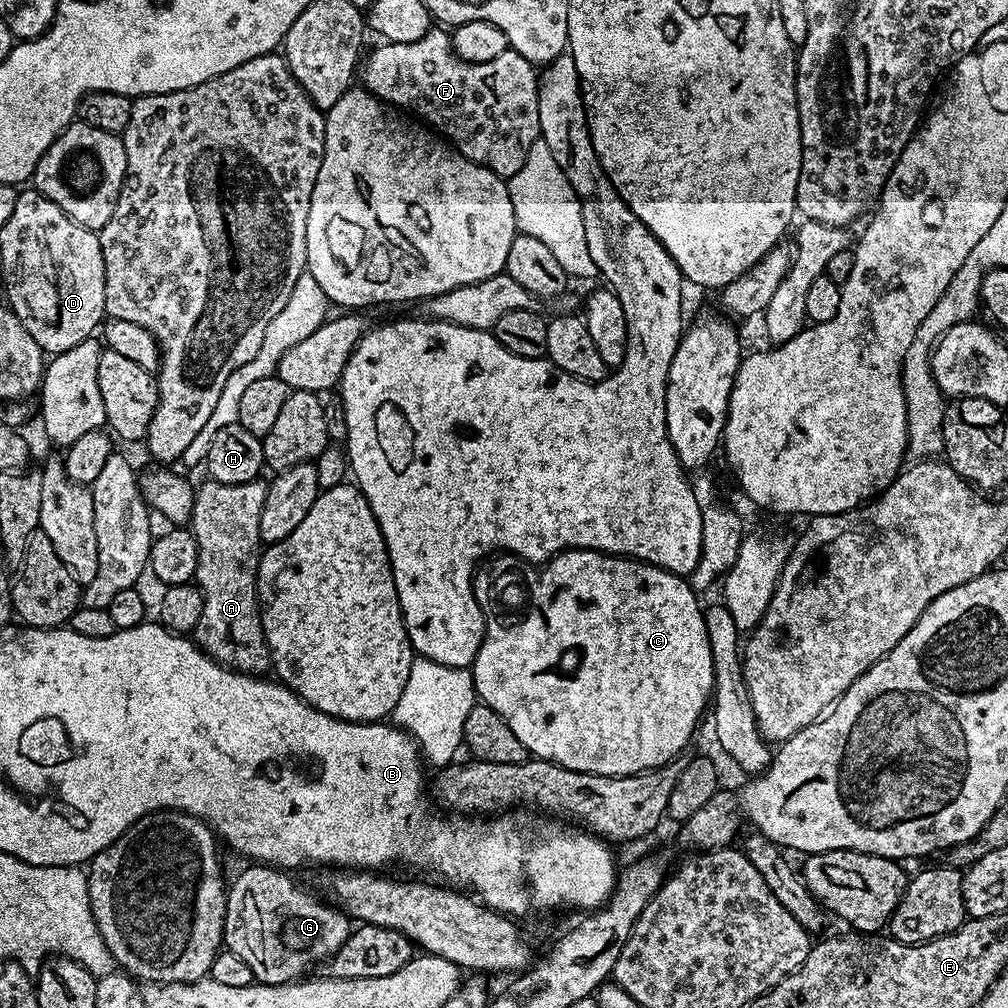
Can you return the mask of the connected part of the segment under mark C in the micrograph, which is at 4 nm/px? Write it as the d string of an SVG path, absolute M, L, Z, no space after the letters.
M573 548L567 552L559 552L551 560L547 561L543 567L544 580L540 580L540 588L536 588L536 608L532 608L532 616L528 616L528 620L524 620L524 624L520 624L520 628L512 628L512 632L504 632L504 628L486 628L484 641L478 650L476 661L470 666L479 703L490 706L490 710L497 712L506 722L506 726L510 726L510 730L514 730L518 742L522 742L522 746L526 746L528 753L535 759L549 760L558 766L569 768L570 770L589 772L599 776L637 776L639 772L650 772L653 768L663 768L671 760L677 759L683 753L680 751L691 742L692 735L696 732L696 723L699 722L700 715L703 712L705 715L712 699L712 651L710 650L708 635L706 634L704 608L702 603L700 604L699 598L696 597L699 596L697 589L693 588L685 577L676 576L673 572L667 572L666 569L659 568L653 564L646 564L643 560L633 560L627 556L614 556L606 552L590 552L586 548Z

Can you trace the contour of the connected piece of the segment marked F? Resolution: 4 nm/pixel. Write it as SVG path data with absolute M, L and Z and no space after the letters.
M440 26L433 27L432 31L418 38L418 42L384 42L379 46L381 48L374 49L369 56L367 53L363 61L363 87L393 109L403 110L419 118L425 125L435 129L443 139L451 142L457 152L494 170L499 176L507 178L522 170L522 162L526 162L530 146L541 139L538 122L538 72L530 61L522 58L522 54L509 50L498 54L498 58L490 58L490 62L471 64L453 53L451 35Z

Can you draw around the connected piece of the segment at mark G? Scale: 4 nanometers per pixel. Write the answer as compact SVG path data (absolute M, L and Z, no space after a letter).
M259 862L248 867L227 889L223 947L246 961L257 984L299 981L311 964L327 961L346 942L349 917L299 888L287 871Z

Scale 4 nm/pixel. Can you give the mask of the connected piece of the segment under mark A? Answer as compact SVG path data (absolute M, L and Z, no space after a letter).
M211 478L205 481L201 488L195 489L190 521L190 531L198 546L198 566L194 583L200 589L204 599L202 618L198 618L194 643L196 647L222 665L238 672L246 672L250 676L263 677L267 673L264 671L272 668L272 657L268 651L264 623L260 620L262 600L256 595L256 575L260 569L262 555L260 523L268 484L260 478L241 484L223 484Z

